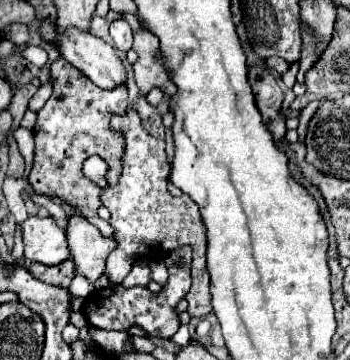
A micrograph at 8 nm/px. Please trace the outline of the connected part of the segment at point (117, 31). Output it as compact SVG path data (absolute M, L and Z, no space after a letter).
M114 20L110 24L110 36L114 40L116 50L128 52L132 48L132 28L126 20Z

